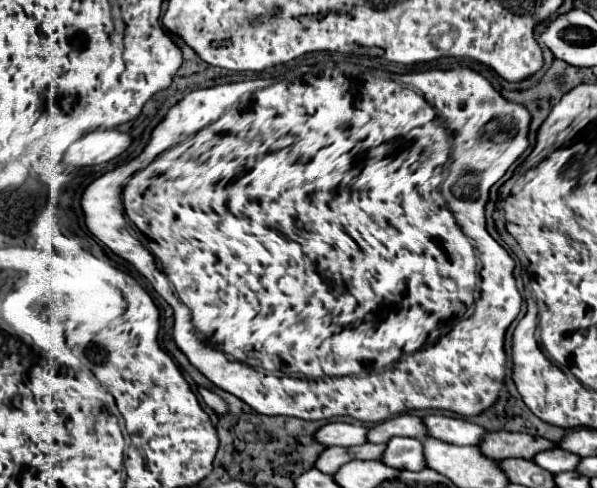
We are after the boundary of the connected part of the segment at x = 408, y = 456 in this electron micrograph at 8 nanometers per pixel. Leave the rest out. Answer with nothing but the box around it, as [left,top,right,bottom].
[382,438,426,470]

